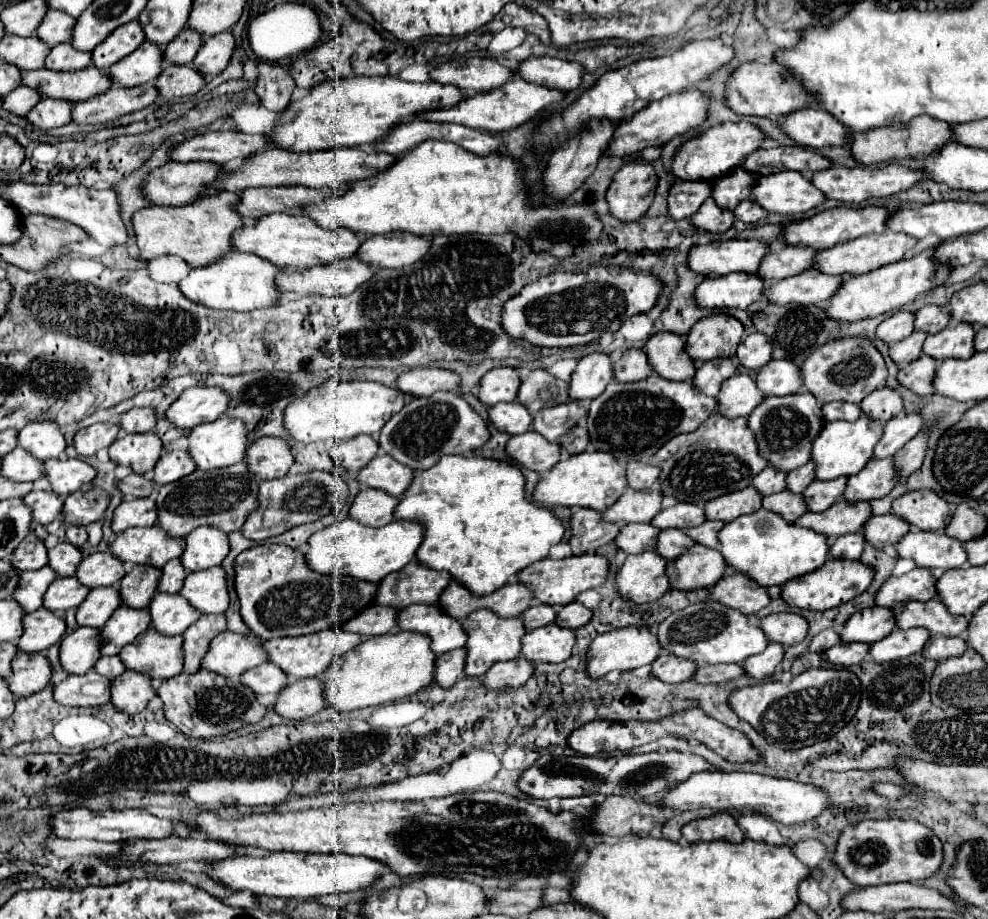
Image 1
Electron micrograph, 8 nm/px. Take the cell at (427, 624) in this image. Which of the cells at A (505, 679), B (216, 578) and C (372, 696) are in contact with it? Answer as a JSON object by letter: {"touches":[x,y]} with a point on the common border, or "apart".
{"A":"apart","B":"apart","C":{"touches":[424,634]}}

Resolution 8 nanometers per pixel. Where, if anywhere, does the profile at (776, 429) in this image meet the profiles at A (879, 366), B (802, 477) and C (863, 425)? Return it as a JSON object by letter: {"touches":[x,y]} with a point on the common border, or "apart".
{"A":{"touches":[813,394]},"B":{"touches":[799,466]},"C":{"touches":[814,440]}}

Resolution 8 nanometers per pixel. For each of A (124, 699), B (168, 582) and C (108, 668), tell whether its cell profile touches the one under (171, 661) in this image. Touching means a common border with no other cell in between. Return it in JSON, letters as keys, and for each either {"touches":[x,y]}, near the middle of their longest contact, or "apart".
{"A":{"touches":[140,672]},"B":"apart","C":{"touches":[122,662]}}

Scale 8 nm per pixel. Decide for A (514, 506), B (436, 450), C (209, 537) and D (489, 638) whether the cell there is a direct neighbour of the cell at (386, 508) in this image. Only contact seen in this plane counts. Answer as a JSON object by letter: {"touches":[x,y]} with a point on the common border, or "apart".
{"A":{"touches":[395,508]},"B":"apart","C":"apart","D":"apart"}

